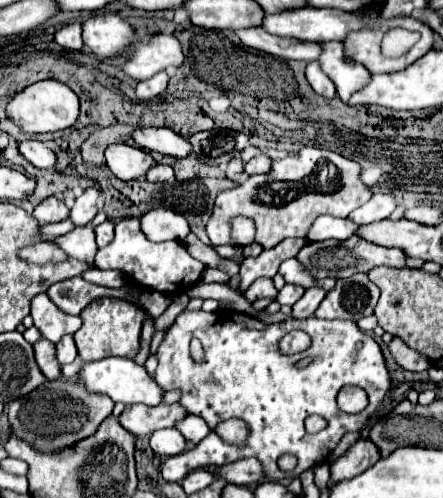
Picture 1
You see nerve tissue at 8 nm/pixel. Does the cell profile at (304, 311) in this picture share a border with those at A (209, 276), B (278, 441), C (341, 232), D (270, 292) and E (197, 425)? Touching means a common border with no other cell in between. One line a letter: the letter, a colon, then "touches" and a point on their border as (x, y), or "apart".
A: apart
B: touches (302, 318)
C: apart
D: apart
E: apart

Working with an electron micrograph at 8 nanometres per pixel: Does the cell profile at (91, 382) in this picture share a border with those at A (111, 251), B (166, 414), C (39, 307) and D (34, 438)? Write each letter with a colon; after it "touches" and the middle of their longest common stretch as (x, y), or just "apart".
A: apart
B: touches (144, 404)
C: apart
D: touches (93, 391)

